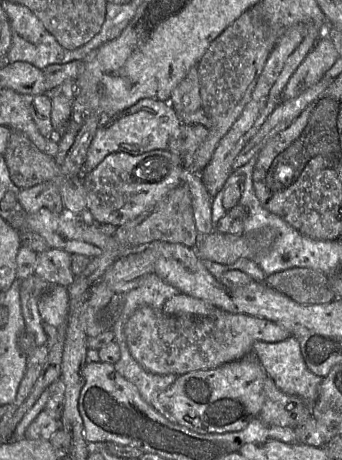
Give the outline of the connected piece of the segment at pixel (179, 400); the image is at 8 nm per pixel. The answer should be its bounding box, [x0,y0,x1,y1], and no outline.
[158,356,269,434]

